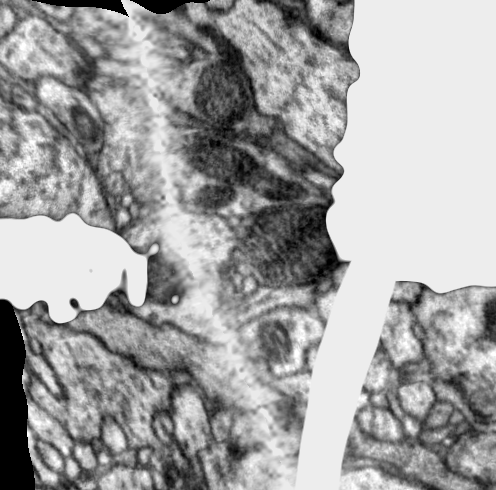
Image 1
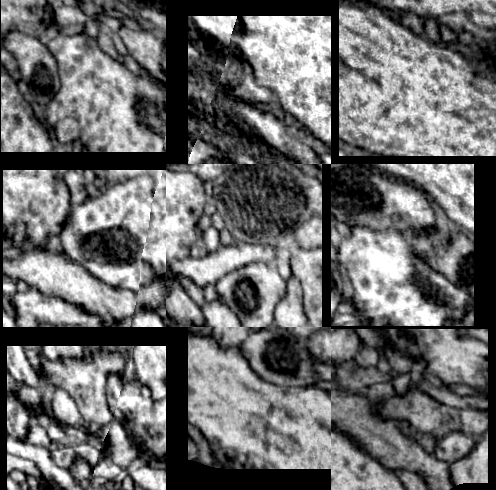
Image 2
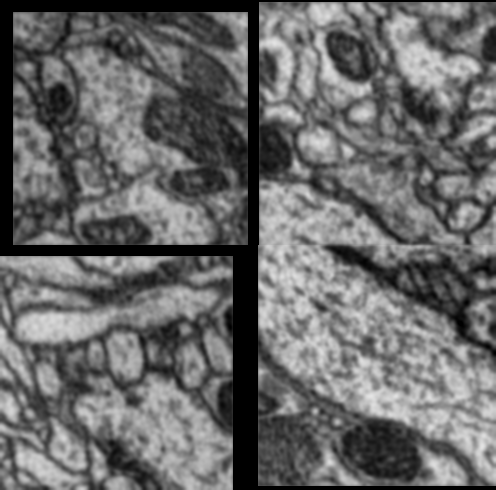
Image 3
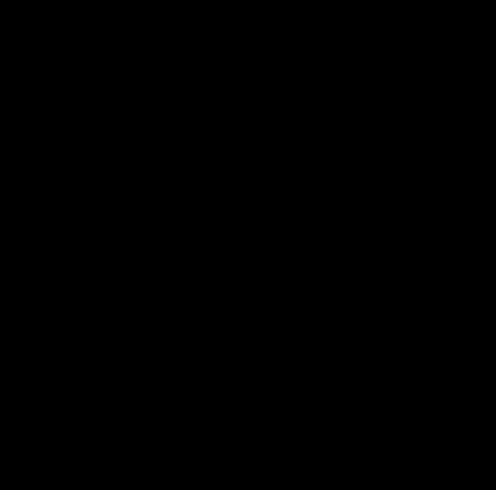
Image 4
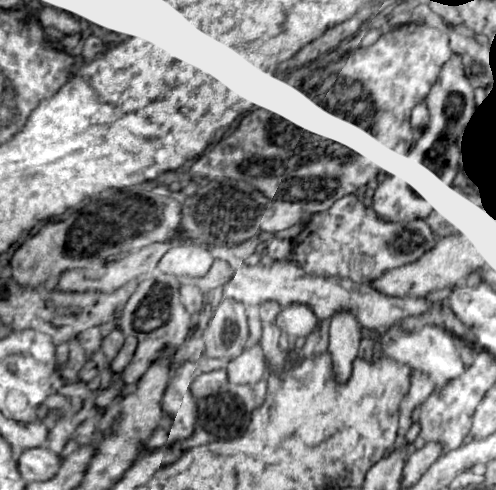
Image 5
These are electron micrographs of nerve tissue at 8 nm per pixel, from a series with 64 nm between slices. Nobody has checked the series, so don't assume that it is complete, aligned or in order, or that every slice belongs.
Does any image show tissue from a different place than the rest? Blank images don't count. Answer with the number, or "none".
none

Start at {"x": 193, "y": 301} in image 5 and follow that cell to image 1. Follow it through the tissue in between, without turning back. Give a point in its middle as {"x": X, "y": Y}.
{"x": 374, "y": 374}

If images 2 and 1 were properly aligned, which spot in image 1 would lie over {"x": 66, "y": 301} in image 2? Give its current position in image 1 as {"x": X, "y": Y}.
{"x": 98, "y": 334}

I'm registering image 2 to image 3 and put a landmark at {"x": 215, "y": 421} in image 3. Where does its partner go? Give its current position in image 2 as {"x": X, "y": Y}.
{"x": 257, "y": 373}

